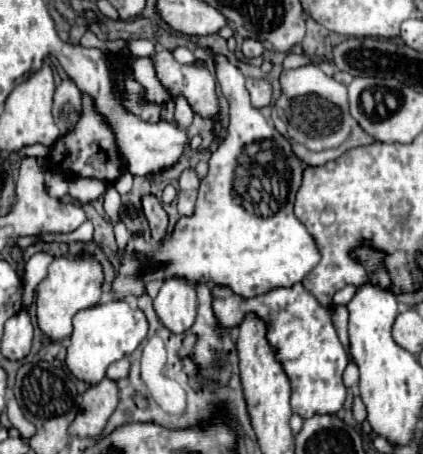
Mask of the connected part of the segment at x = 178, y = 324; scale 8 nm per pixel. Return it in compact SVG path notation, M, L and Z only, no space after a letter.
M181 278L163 280L155 300L155 312L159 320L175 334L181 334L191 328L197 314L197 296L195 288Z

